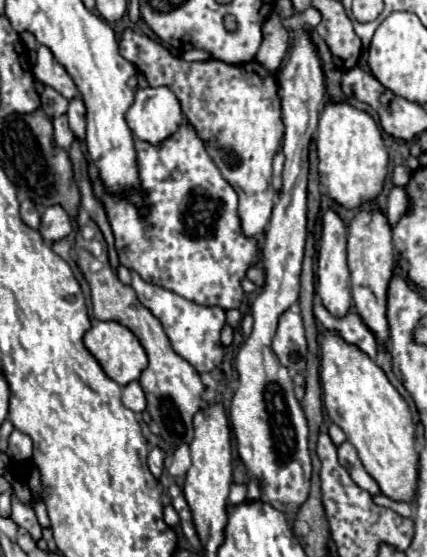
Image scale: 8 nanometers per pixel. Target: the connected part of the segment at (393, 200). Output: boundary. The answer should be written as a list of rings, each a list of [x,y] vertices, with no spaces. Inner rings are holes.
[[[398,186],[392,188],[392,192],[388,194],[388,210],[386,210],[390,224],[394,226],[406,210],[408,210],[408,194],[406,194],[406,190],[398,188]]]

